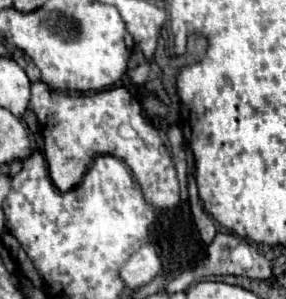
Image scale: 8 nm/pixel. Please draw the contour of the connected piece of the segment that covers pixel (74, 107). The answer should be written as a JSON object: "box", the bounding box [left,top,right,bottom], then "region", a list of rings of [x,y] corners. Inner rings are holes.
{"box":[29,84,179,208],"region":[[[31,84],[29,108],[43,124],[45,158],[53,184],[65,192],[77,186],[99,154],[111,154],[121,158],[135,174],[143,196],[157,208],[175,208],[179,204],[179,180],[171,154],[167,152],[163,138],[143,116],[141,102],[127,86],[115,86],[95,92],[91,96],[57,94],[47,84]]]}

